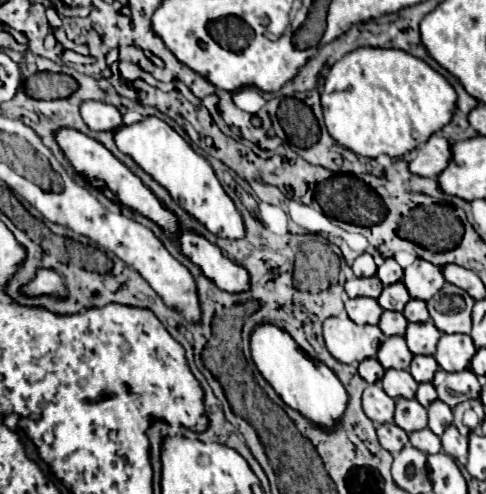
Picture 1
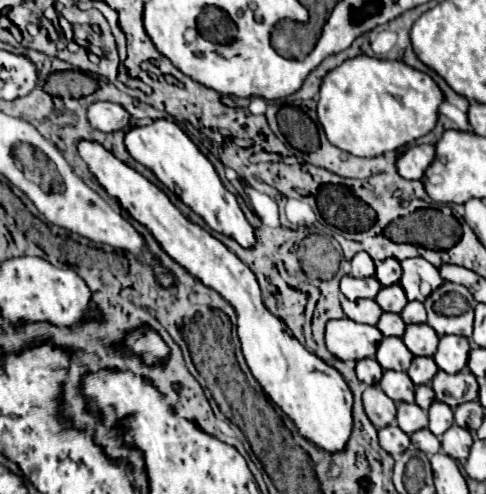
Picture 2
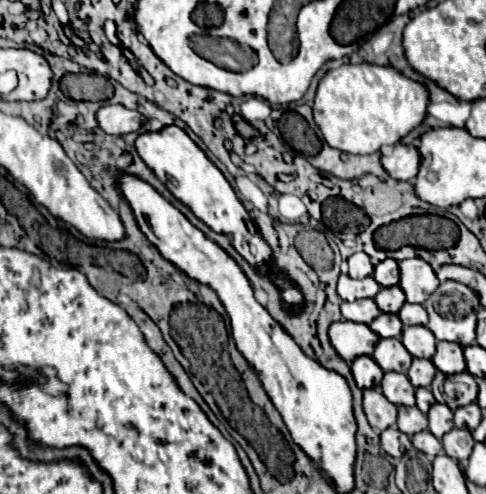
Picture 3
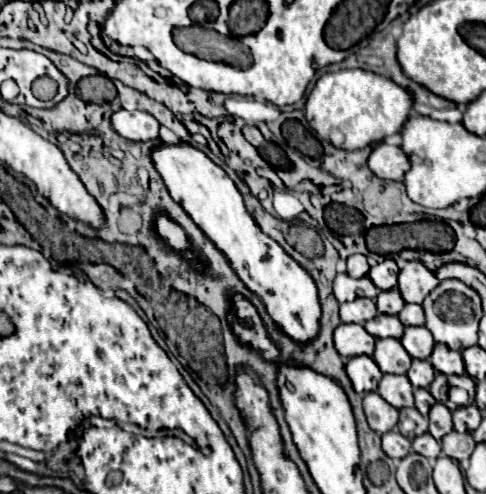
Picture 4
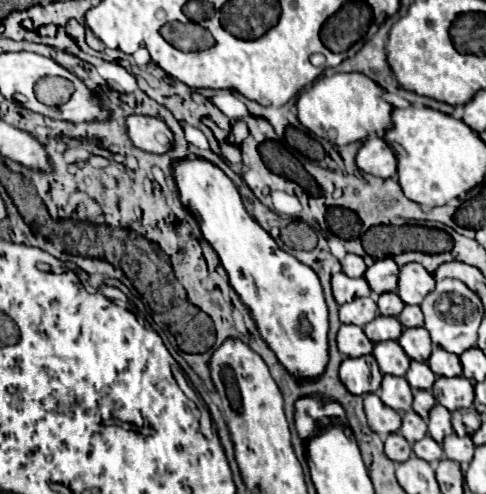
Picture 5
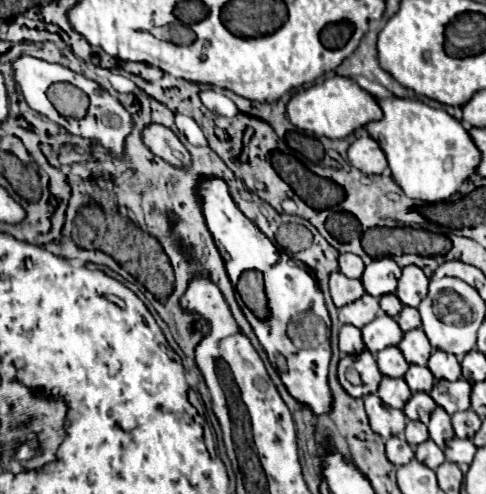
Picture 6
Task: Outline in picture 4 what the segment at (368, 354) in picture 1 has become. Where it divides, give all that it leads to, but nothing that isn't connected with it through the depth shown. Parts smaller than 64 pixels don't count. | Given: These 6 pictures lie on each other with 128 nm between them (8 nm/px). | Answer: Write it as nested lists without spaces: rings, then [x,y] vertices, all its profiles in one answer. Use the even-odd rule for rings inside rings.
[[[340,324],[334,330],[334,346],[344,358],[354,358],[362,354],[372,356],[374,342],[376,340],[360,324]]]

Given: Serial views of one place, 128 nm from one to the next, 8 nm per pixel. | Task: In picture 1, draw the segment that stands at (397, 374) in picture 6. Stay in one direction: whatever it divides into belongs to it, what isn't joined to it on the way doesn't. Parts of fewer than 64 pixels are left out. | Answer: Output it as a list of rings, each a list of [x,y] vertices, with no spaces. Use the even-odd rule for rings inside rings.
[[[388,336],[386,342],[380,346],[378,350],[378,362],[390,370],[390,368],[396,368],[396,370],[408,370],[410,368],[410,362],[412,362],[412,352],[408,352],[408,346],[406,346],[406,340],[402,336]]]

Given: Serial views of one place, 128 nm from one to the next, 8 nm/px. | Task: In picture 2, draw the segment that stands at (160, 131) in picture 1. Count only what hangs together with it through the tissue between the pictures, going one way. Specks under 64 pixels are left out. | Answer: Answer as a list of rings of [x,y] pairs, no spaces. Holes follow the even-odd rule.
[[[154,120],[148,126],[132,128],[126,134],[124,144],[126,144],[130,156],[136,162],[140,162],[146,168],[150,168],[156,174],[156,178],[174,178],[178,198],[186,206],[190,206],[198,216],[202,216],[204,222],[212,230],[234,238],[242,248],[254,248],[256,246],[254,228],[248,224],[248,220],[246,220],[236,196],[224,188],[224,184],[222,184],[220,176],[216,174],[212,162],[178,128],[176,122],[172,122],[172,120]]]

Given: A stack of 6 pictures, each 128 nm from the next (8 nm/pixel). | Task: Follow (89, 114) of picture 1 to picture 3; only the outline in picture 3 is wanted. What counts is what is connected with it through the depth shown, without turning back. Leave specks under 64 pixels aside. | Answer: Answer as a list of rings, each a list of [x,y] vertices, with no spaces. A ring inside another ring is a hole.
[[[114,104],[114,106],[102,106],[96,112],[98,124],[106,134],[114,134],[114,136],[124,136],[130,132],[136,132],[144,126],[144,116],[138,110],[128,110],[122,104]]]

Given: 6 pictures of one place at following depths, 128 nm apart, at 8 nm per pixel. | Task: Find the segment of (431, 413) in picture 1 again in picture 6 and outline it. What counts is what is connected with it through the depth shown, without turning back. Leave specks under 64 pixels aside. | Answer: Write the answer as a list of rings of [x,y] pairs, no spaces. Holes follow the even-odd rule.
[[[436,408],[432,412],[430,424],[428,424],[428,432],[430,432],[430,438],[440,448],[444,448],[444,444],[450,438],[454,438],[454,430],[452,430],[452,424],[450,424],[450,416],[448,416],[448,412],[444,412],[444,408]]]

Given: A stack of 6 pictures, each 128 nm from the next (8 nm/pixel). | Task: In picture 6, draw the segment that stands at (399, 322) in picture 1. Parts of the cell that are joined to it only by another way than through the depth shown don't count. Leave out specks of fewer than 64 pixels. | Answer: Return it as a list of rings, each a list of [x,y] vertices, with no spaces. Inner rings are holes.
[[[380,312],[376,316],[376,320],[372,320],[372,324],[366,324],[362,328],[362,340],[372,354],[376,354],[388,346],[398,346],[402,336],[404,336],[404,332],[400,330],[398,322],[384,312]]]

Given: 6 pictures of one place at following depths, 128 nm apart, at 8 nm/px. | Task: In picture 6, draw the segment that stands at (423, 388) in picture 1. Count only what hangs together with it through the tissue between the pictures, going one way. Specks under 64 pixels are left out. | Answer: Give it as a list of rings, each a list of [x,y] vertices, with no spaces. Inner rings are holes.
[[[416,392],[412,394],[412,398],[408,400],[408,404],[404,406],[404,414],[410,420],[420,420],[424,424],[428,424],[432,410],[436,408],[436,404],[432,404],[432,398],[426,392]]]

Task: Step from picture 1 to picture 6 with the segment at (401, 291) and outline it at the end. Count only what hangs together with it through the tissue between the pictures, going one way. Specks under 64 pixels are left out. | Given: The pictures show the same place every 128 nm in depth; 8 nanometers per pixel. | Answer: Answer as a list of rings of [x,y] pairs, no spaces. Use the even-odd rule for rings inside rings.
[[[384,294],[384,296],[380,296],[380,308],[382,308],[388,316],[396,318],[396,316],[400,314],[400,310],[402,310],[402,302],[400,302],[394,294]]]

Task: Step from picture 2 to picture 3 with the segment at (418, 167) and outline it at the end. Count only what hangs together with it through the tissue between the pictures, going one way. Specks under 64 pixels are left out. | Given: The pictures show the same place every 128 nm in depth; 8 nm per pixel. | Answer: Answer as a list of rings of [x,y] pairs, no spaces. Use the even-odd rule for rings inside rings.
[[[396,144],[390,154],[382,156],[380,164],[394,180],[412,180],[420,166],[420,154],[414,146]]]

